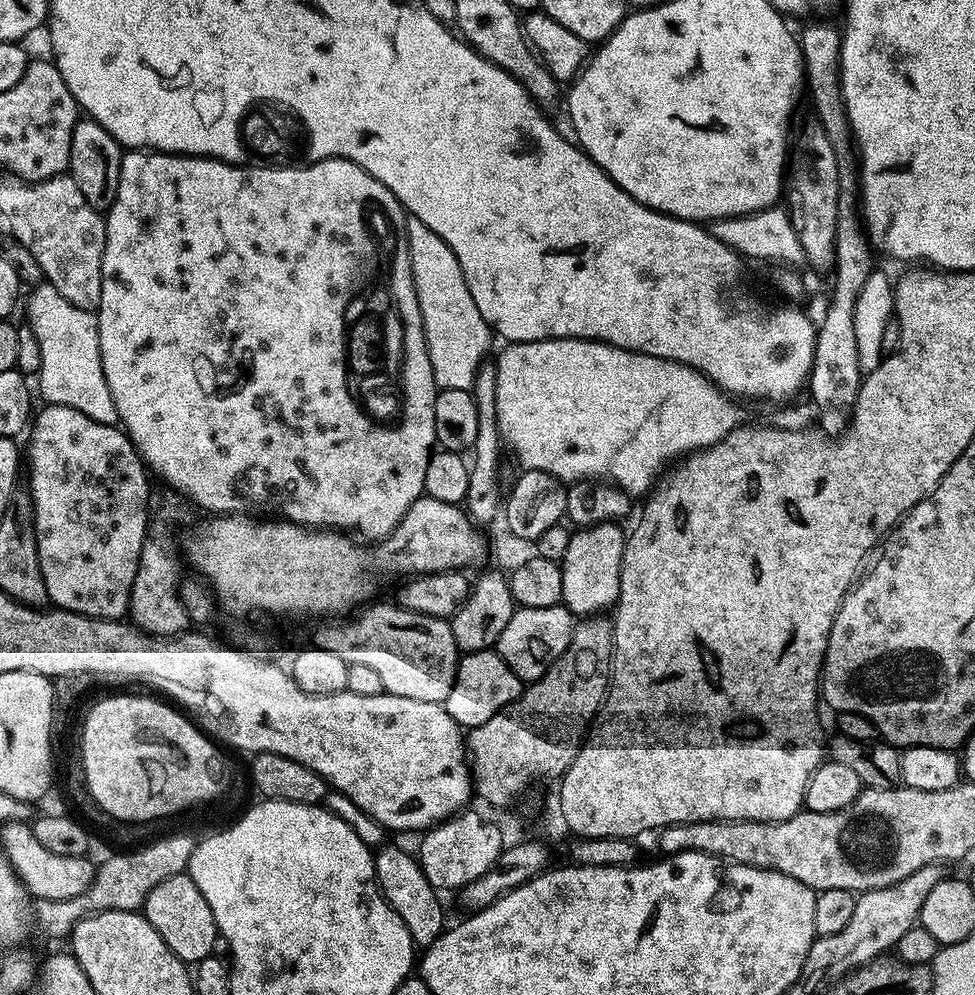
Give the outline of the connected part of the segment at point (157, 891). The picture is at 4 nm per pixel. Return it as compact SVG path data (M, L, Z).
M187 874L174 878L166 878L166 882L158 882L154 890L146 898L142 909L143 916L148 919L150 926L162 934L162 942L170 946L170 950L185 964L194 966L202 958L213 955L212 948L218 944L218 929L216 919L210 910L210 902L202 898L202 890L194 886Z

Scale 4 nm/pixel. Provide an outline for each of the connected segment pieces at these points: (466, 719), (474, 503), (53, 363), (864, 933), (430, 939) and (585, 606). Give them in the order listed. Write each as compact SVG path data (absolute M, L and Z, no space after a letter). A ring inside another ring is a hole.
M495 650L469 652L459 657L456 665L456 677L450 694L444 699L444 709L454 718L461 729L471 730L490 722L508 704L515 704L520 699L522 681L506 666L506 662Z
M492 366L481 367L480 375L476 377L476 384L470 389L472 396L478 406L478 438L476 447L470 452L470 467L468 469L468 498L466 511L473 521L480 526L488 526L494 518L496 511L502 508L502 488L500 492L500 448L502 452L502 441L500 438L500 427L498 426L498 410L496 409L496 391L498 390L498 378L496 369Z
M40 282L28 296L26 322L33 328L41 351L39 399L41 396L44 404L70 406L94 422L116 424L114 398L110 394L110 386L106 386L106 374L102 370L100 331L96 325L96 316L66 302L66 298L62 298L62 294L58 294L52 284Z
M939 864L922 866L922 870L914 870L914 874L910 874L910 878L906 878L902 882L894 882L894 886L859 893L854 906L854 918L850 918L849 924L843 930L838 930L838 934L830 934L826 938L827 943L832 944L833 950L836 951L836 960L840 963L841 973L853 972L861 964L868 964L877 956L885 955L889 950L895 949L898 938L902 938L902 934L906 934L906 930L917 927L922 902L926 902L930 890L934 890L934 886L938 886L938 882L945 879L946 872L944 871L945 869Z
M384 848L374 856L376 862L376 882L380 885L380 893L384 895L388 905L402 918L406 930L412 935L413 945L427 946L435 942L444 931L444 908L440 905L441 893L433 888L432 883L420 868L419 859L400 848Z
M619 523L595 524L572 532L570 546L558 561L562 574L561 601L573 617L587 618L611 609L620 599L620 571L626 532Z

